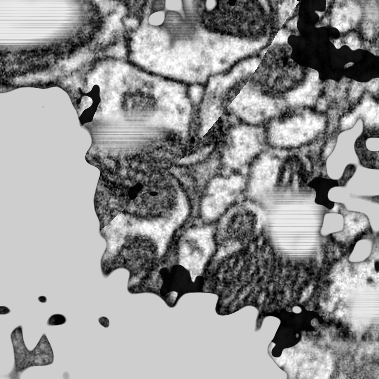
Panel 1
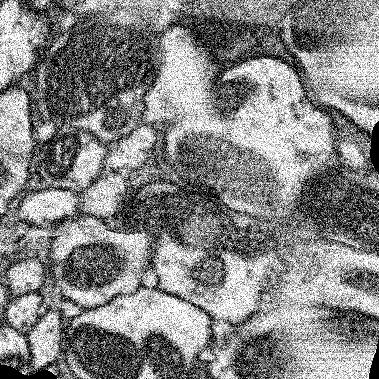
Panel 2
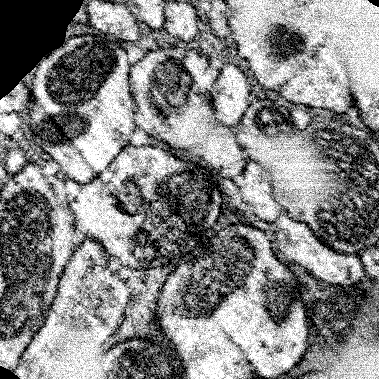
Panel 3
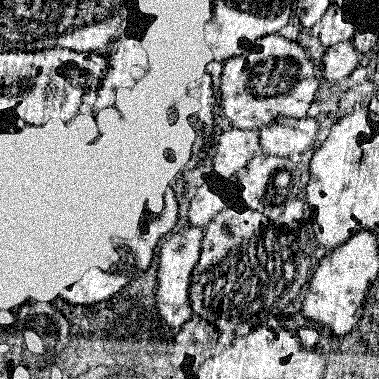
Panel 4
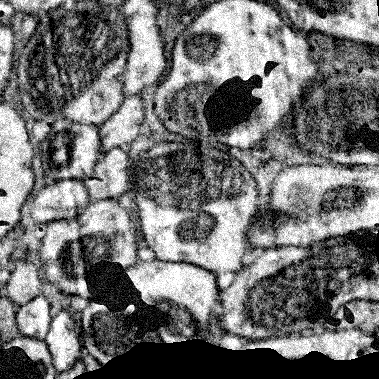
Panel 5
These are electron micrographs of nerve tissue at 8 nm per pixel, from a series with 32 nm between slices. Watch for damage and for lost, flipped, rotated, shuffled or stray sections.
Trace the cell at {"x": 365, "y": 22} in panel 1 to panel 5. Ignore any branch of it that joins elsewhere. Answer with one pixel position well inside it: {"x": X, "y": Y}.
{"x": 1, "y": 316}

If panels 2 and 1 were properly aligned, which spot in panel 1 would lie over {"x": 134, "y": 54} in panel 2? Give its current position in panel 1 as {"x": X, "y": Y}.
{"x": 231, "y": 290}

